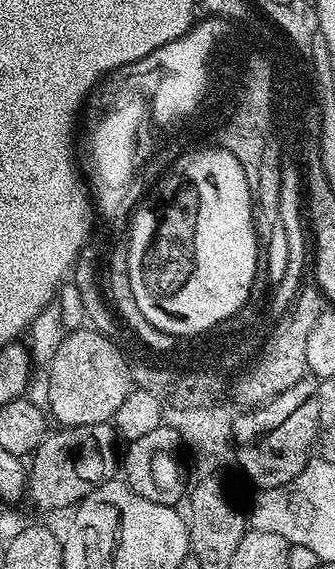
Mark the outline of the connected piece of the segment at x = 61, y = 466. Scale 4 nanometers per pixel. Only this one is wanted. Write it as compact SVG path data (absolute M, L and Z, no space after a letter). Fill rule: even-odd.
M112 423L74 428L61 426L56 430L50 431L36 452L32 453L33 465L30 463L27 468L27 497L29 496L30 502L41 512L57 512L60 508L69 507L72 509L80 504L83 498L87 498L87 494L94 492L100 484L114 479L119 472L119 436Z

